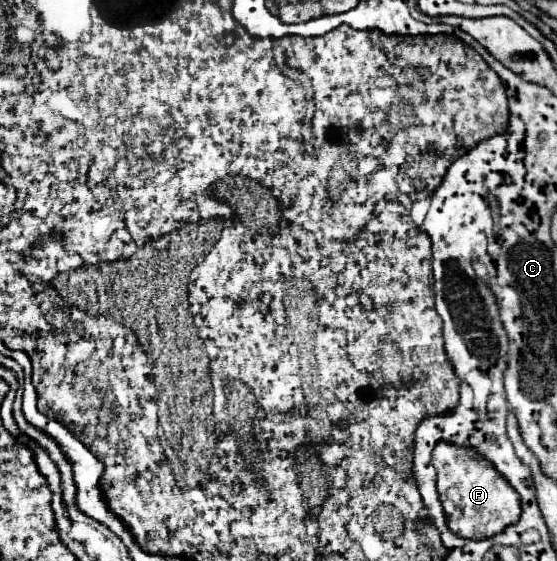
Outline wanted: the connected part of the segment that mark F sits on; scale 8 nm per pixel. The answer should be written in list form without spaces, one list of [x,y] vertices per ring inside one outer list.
[[[438,443],[432,453],[432,465],[438,477],[436,485],[446,523],[454,535],[464,539],[488,539],[520,519],[520,501],[516,491],[512,491],[512,487],[504,483],[504,477],[470,447]]]

